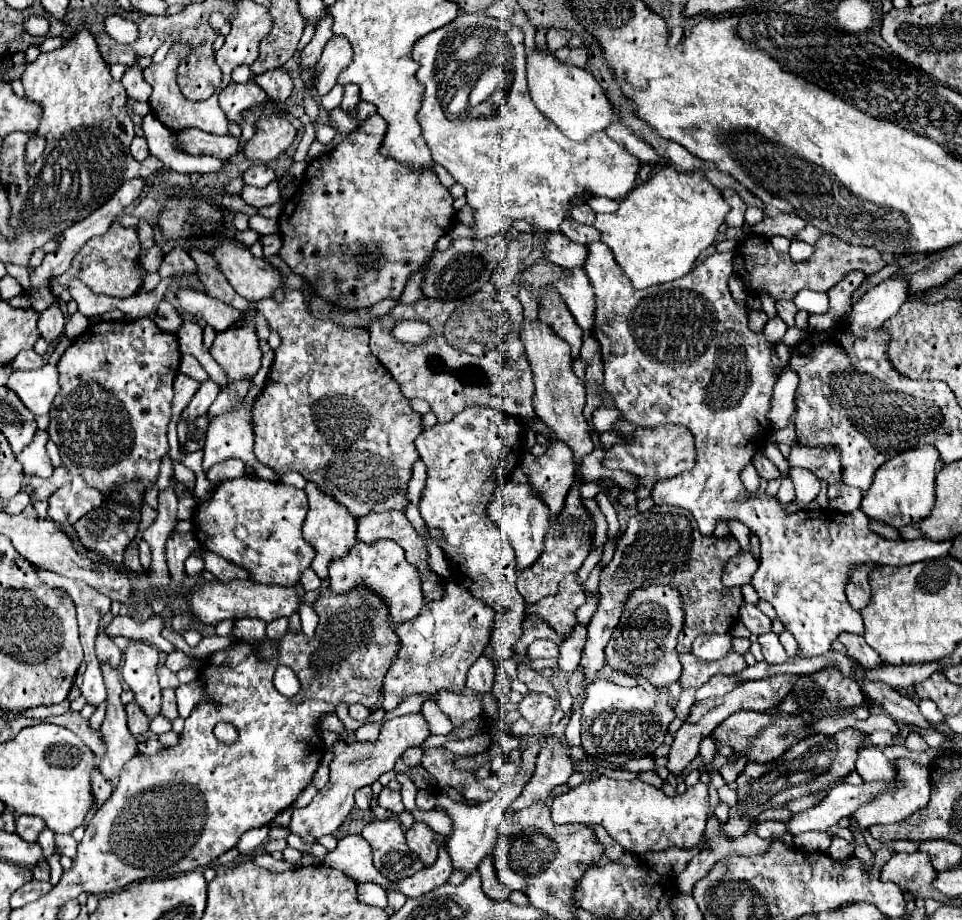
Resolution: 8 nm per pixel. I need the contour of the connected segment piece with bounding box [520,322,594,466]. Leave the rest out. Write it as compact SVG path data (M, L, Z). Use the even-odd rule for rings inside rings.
M524 322L522 334L520 334L524 346L526 346L526 356L534 372L534 384L536 384L536 394L534 394L534 410L536 416L550 428L550 438L564 442L572 452L574 452L574 462L576 466L582 464L582 458L594 450L594 444L590 440L590 430L588 424L582 416L584 410L584 400L586 400L586 390L584 384L576 378L576 374L570 368L570 348L564 340L560 340L548 324L542 322Z

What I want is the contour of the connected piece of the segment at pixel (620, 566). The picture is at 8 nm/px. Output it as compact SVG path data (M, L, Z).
M654 506L646 512L638 512L628 520L628 528L620 534L612 562L600 572L600 604L588 622L588 640L582 650L584 686L594 682L604 662L604 648L620 620L626 598L632 590L648 584L670 584L684 598L686 622L678 636L678 652L690 652L690 646L700 634L726 634L738 622L738 610L744 602L740 588L722 586L722 570L728 558L740 552L736 538L720 540L716 536L702 536L696 528L696 520L684 508Z

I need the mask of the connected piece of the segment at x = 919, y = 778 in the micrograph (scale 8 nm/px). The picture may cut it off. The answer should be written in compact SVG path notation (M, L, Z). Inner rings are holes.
M898 758L896 762L898 762L898 766L902 766L902 768L898 768L898 770L902 770L902 774L898 776L898 788L880 794L876 800L872 800L866 806L858 808L850 816L862 828L868 828L868 826L874 826L874 824L894 824L894 822L906 820L914 812L920 812L928 806L928 800L930 800L930 772L928 772L928 768L918 764L918 762L912 762L908 758Z

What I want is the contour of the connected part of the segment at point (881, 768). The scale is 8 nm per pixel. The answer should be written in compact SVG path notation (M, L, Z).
M862 746L858 752L856 760L856 772L862 776L864 782L874 782L874 780L892 780L896 772L892 772L890 760L878 750L876 746Z

